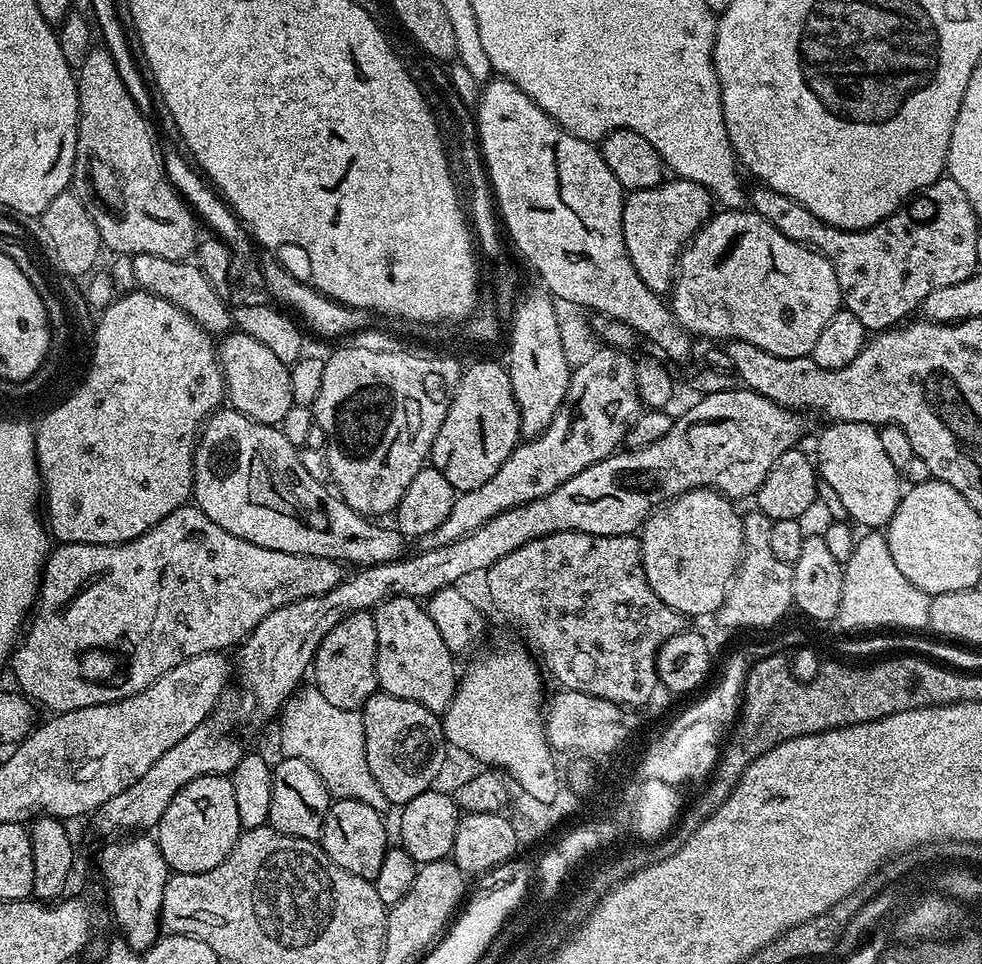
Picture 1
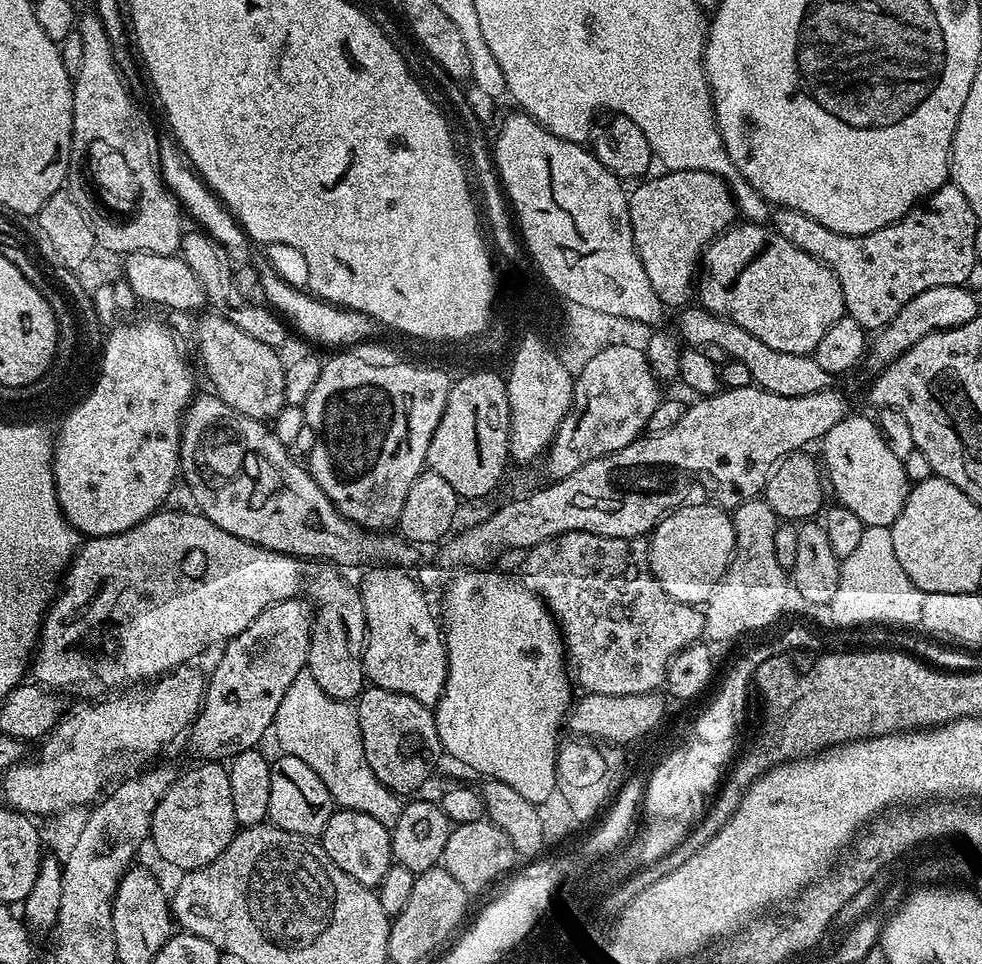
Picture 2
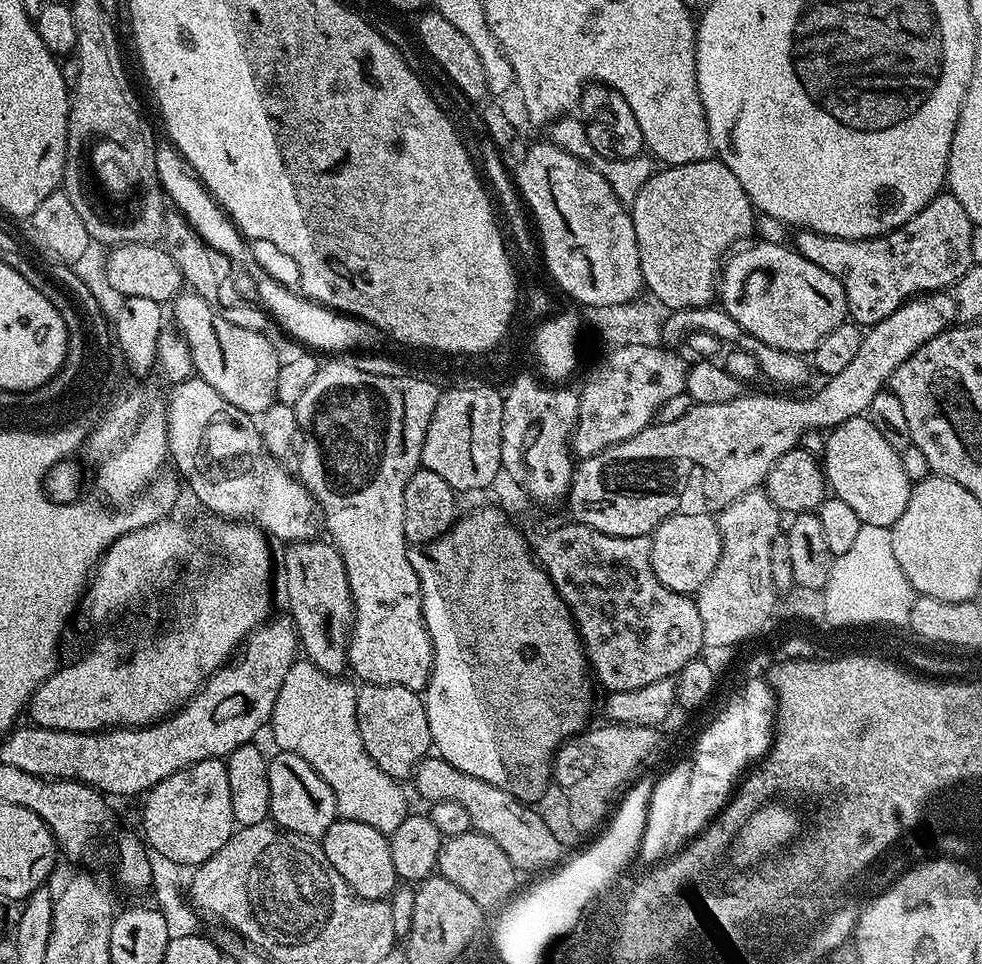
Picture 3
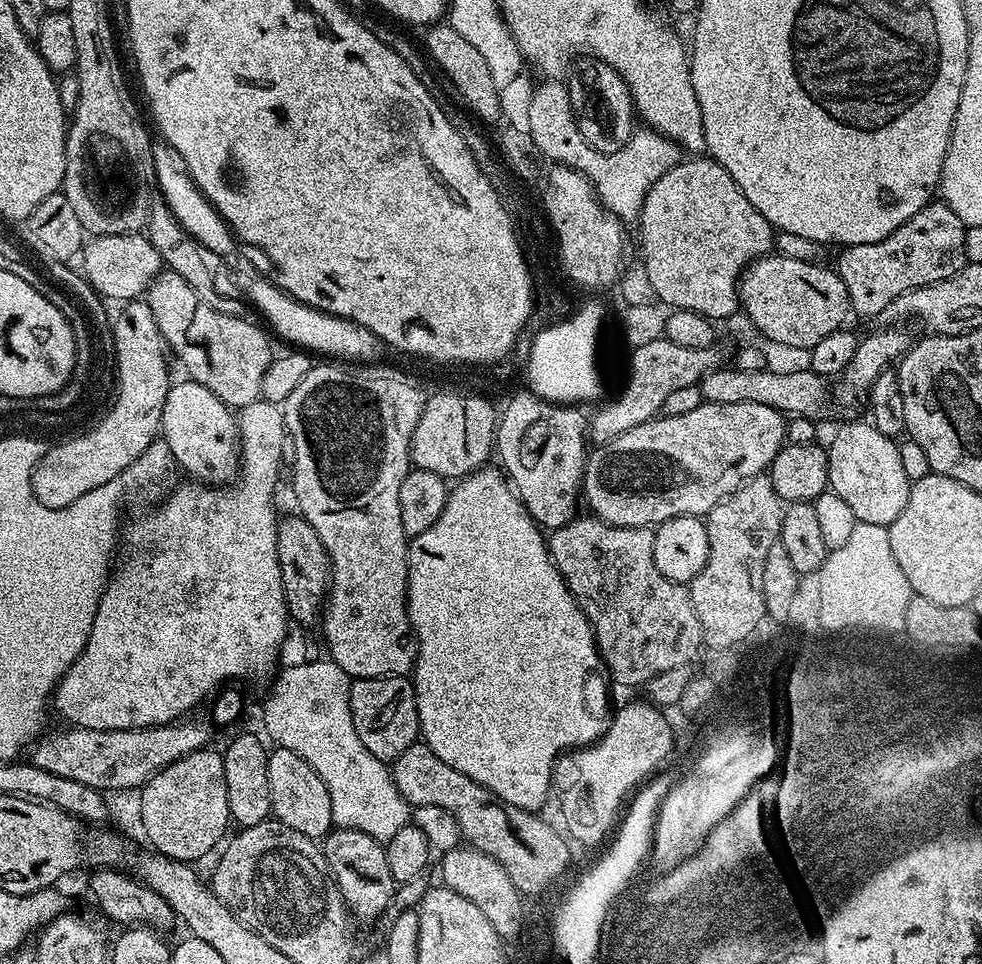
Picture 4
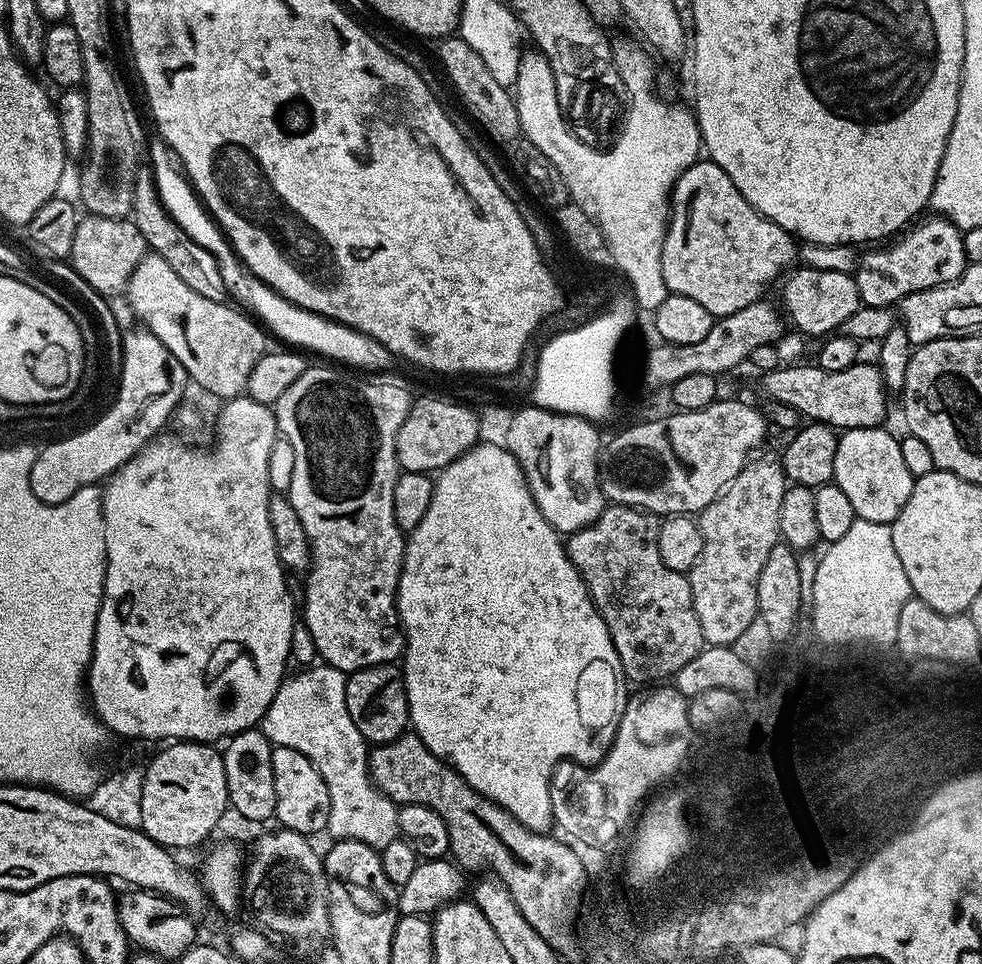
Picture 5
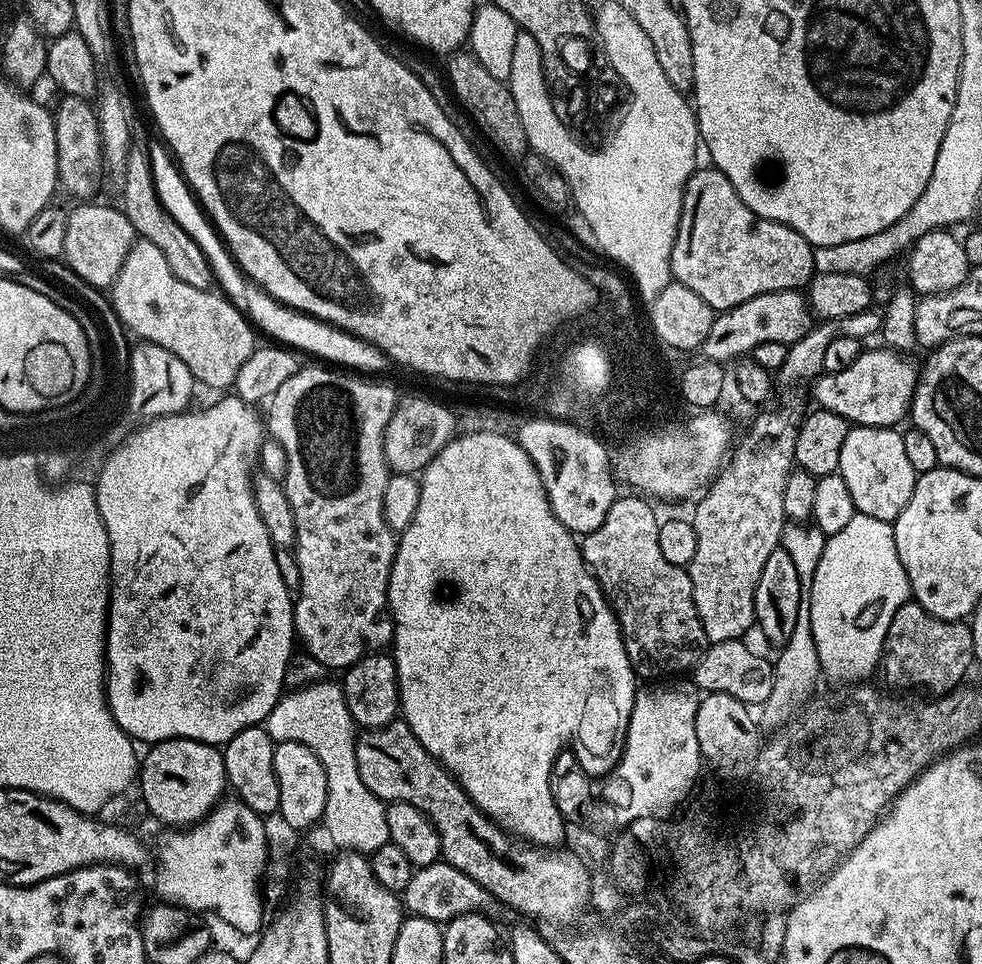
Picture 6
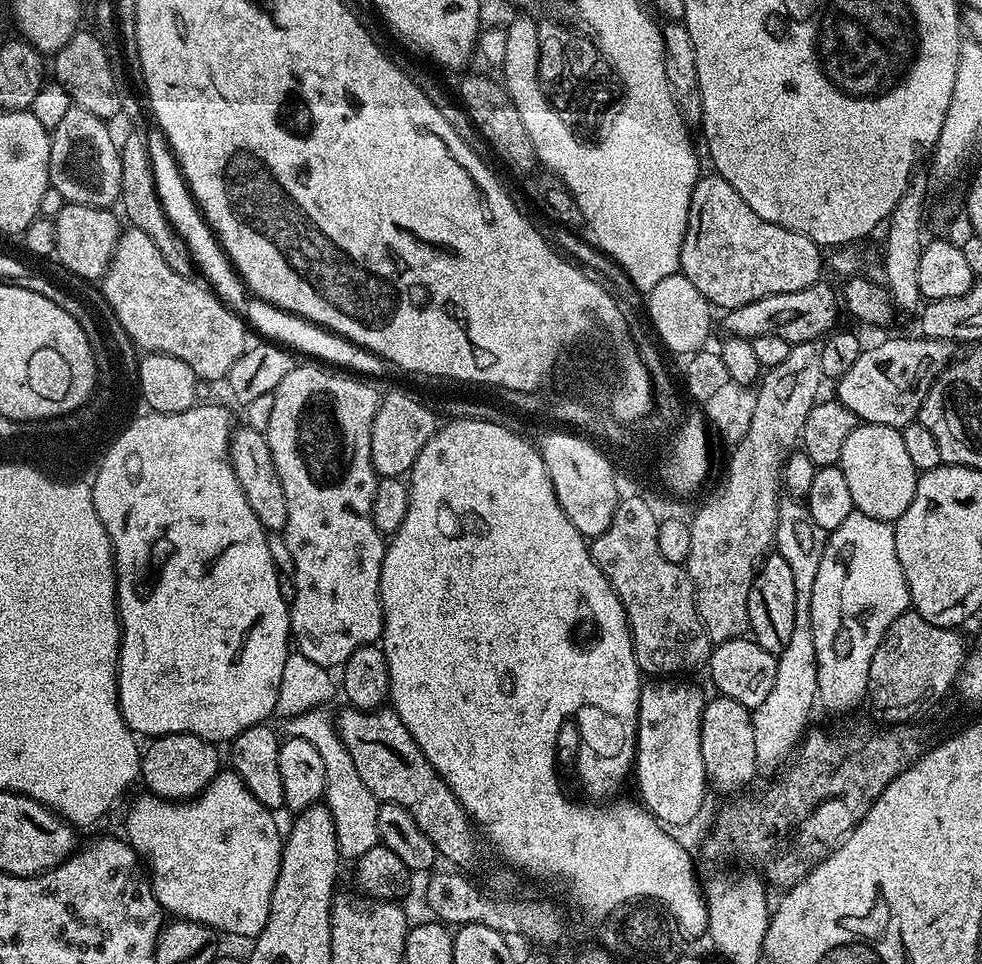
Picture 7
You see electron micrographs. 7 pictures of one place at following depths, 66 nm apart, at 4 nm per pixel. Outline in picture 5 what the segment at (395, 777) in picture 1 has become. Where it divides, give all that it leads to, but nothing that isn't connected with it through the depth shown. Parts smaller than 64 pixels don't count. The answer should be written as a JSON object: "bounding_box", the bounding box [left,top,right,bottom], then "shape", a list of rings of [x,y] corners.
{"bounding_box":[346,664,410,745],"shape":[[[379,664],[373,668],[347,673],[346,710],[350,710],[354,726],[358,726],[369,745],[389,744],[405,735],[409,731],[410,721],[401,669],[392,664]]]}

